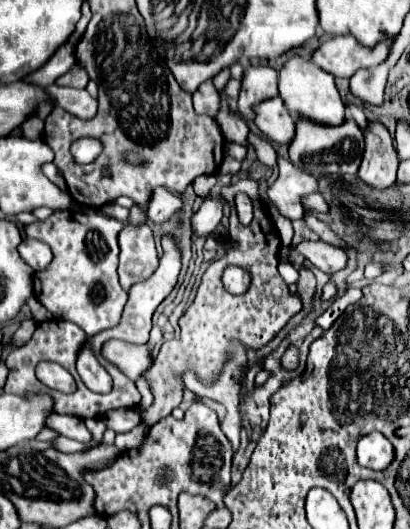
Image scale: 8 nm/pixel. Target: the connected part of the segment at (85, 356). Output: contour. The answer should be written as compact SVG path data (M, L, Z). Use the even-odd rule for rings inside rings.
M53 211L45 221L35 221L25 225L25 235L31 239L39 239L51 245L53 261L47 269L33 275L33 293L45 305L55 319L65 319L79 325L87 341L83 343L77 359L77 371L83 383L95 393L111 391L111 375L105 367L95 359L91 351L91 337L97 333L111 329L119 323L123 307L127 303L127 291L119 285L117 279L117 255L119 231L125 227L125 221L107 219L95 211L79 213L79 211ZM77 273L77 279L73 275Z

